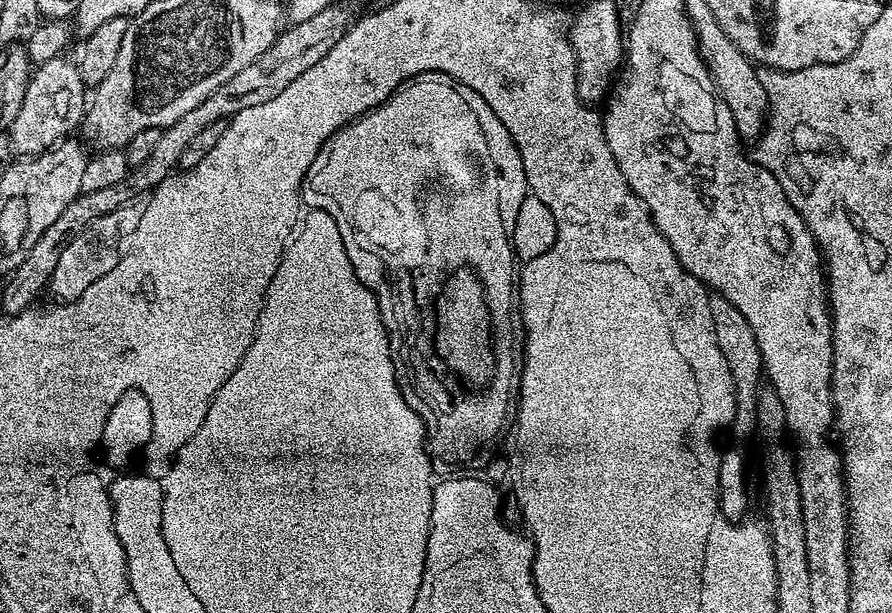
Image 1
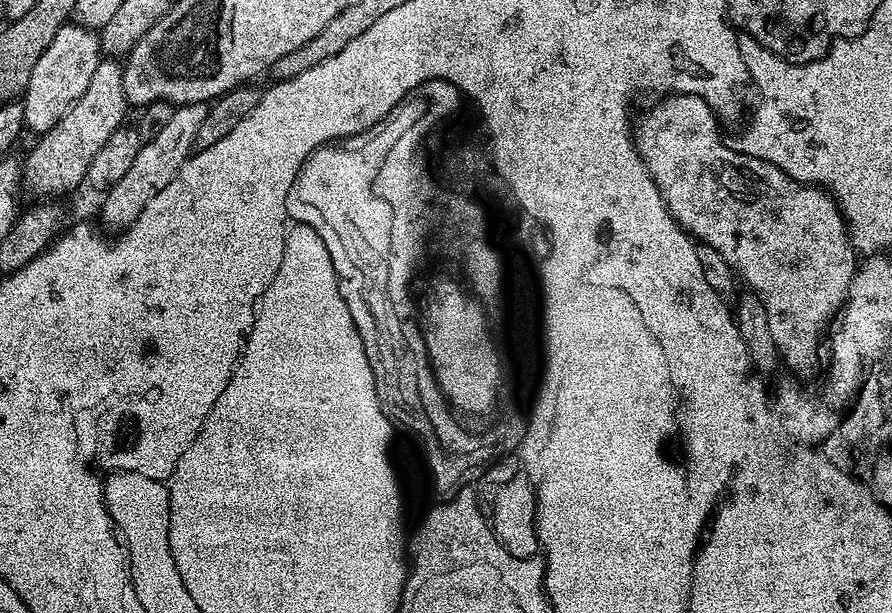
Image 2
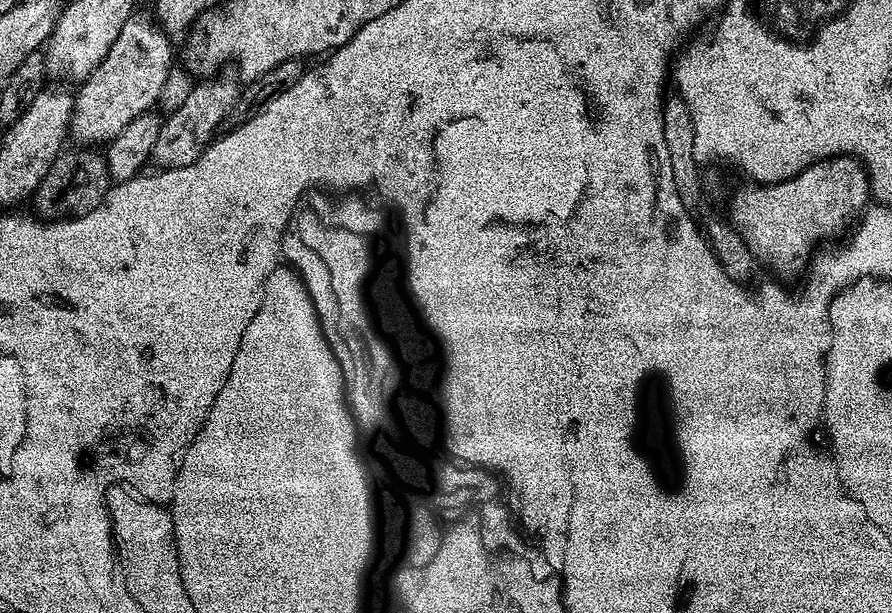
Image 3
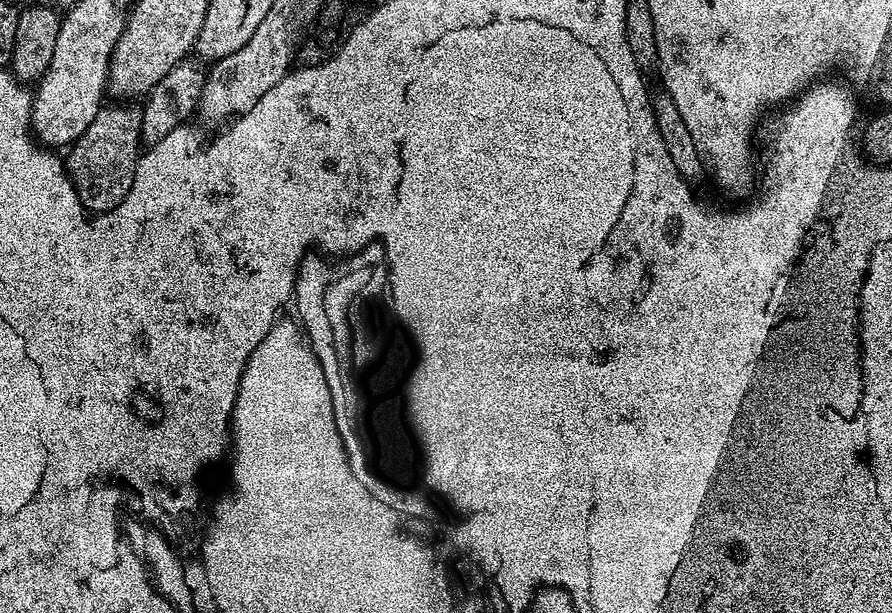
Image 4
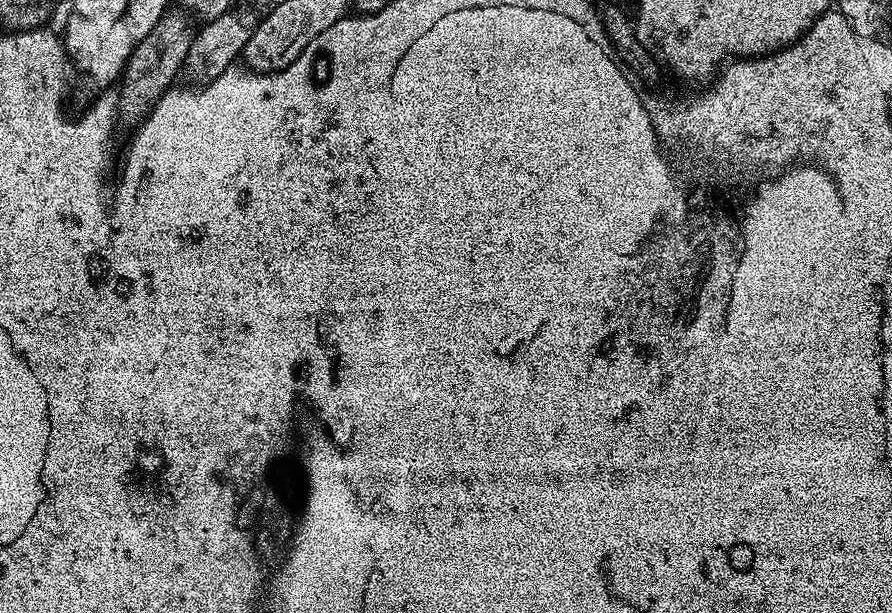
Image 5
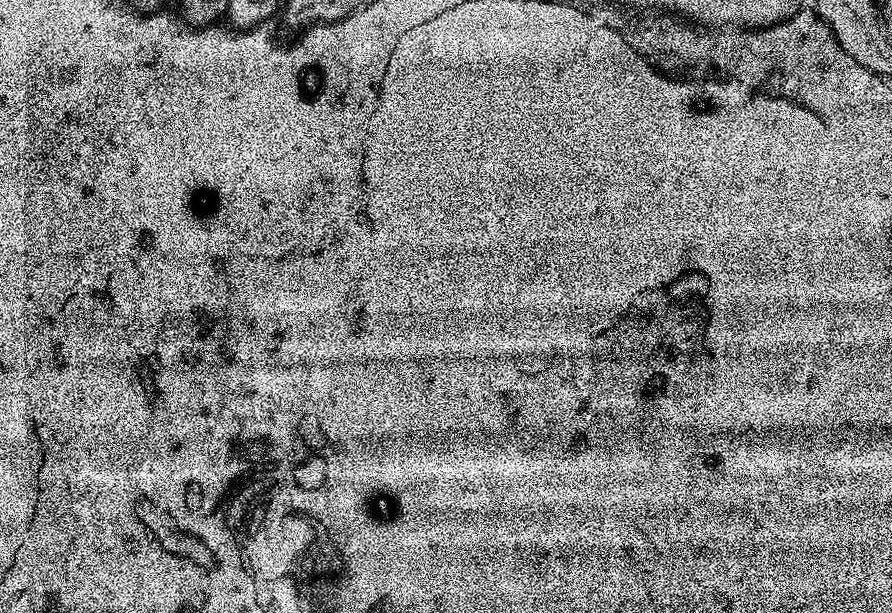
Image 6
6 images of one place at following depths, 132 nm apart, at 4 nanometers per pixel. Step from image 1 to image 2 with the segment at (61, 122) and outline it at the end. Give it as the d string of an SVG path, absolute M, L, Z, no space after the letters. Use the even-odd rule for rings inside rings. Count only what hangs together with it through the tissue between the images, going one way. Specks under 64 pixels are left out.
M69 22L54 34L54 42L46 46L42 58L34 66L34 74L30 74L30 82L26 86L22 103L24 105L24 126L30 133L43 134L49 132L74 106L82 94L86 94L86 86L90 86L90 78L94 78L94 70L100 64L102 53L99 35L91 28L84 28L75 22Z

